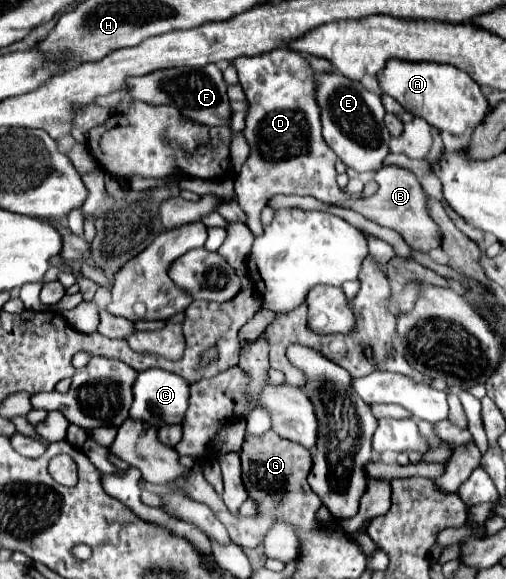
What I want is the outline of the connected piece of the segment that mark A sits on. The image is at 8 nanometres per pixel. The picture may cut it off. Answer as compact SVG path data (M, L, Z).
M391 59L377 79L383 93L397 99L407 111L423 117L439 131L463 135L469 127L477 127L489 113L489 101L483 95L481 87L471 79L471 75L467 75L467 71L451 65L405 63L399 59Z

